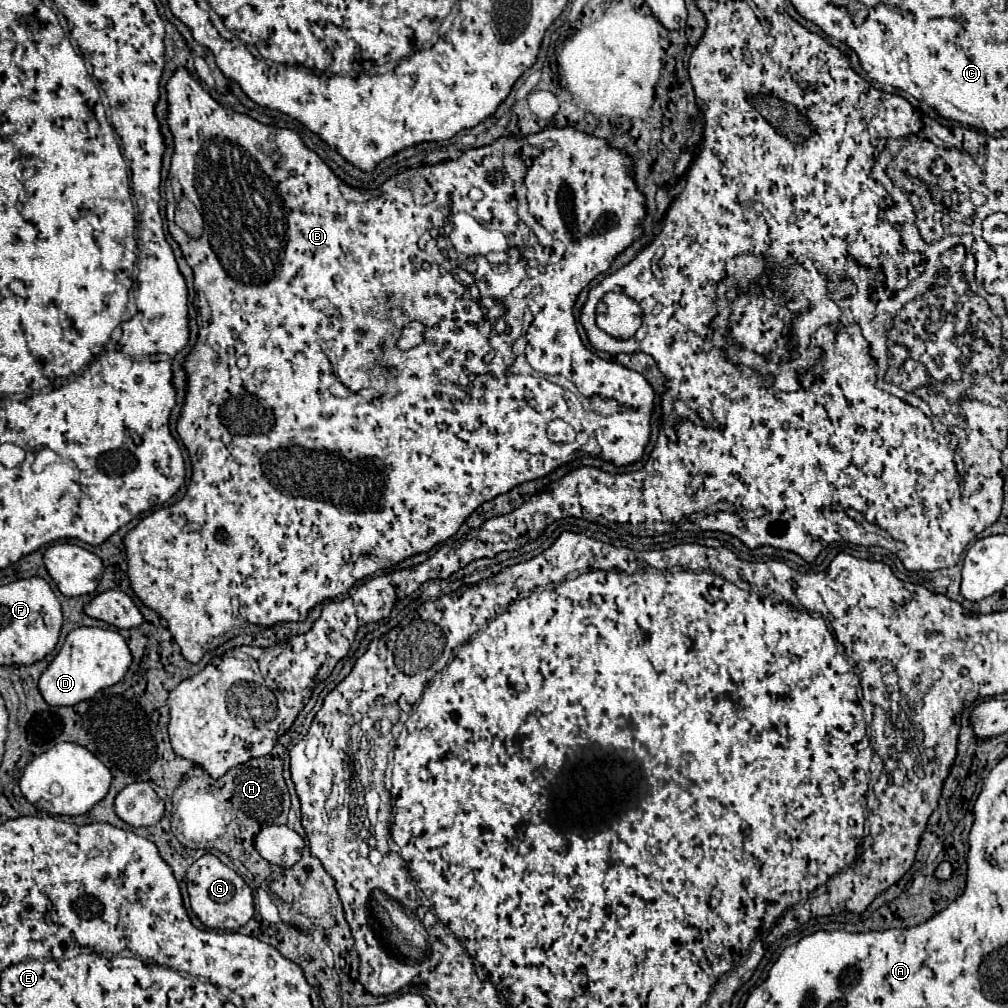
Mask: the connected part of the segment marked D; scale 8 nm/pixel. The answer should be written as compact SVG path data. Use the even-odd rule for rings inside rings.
M78 627L64 639L54 661L46 667L38 681L38 689L48 705L76 705L94 697L100 689L118 683L132 663L126 641L118 631L100 627Z

